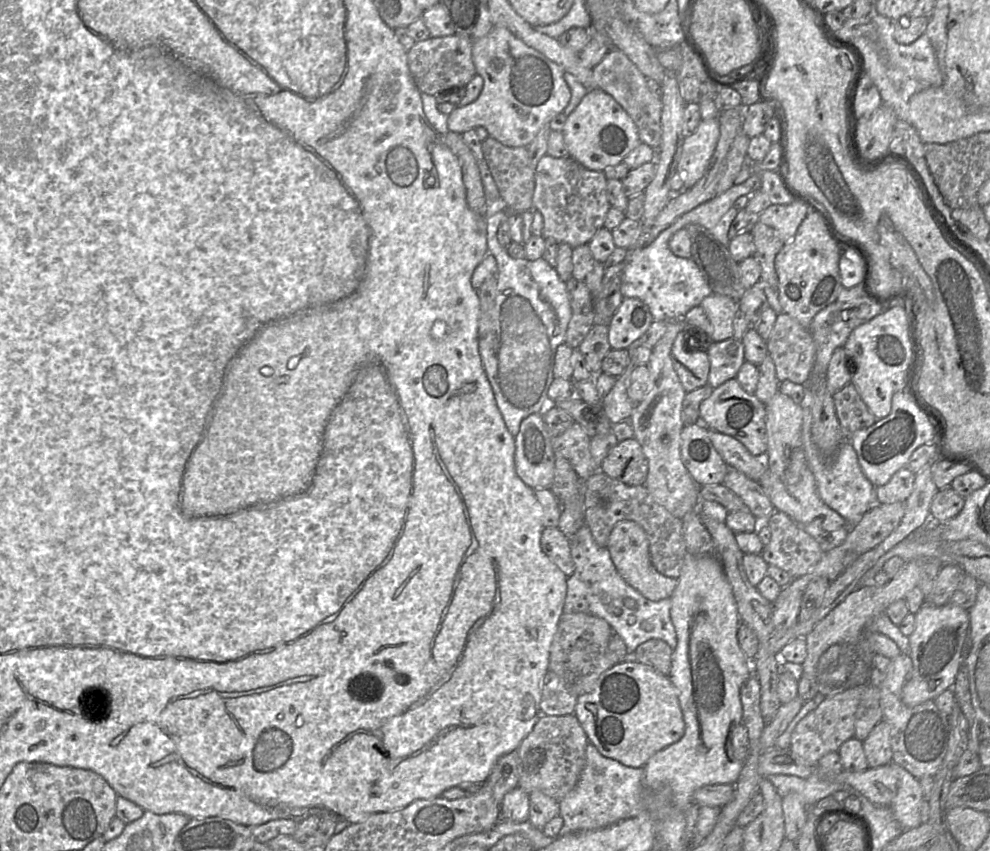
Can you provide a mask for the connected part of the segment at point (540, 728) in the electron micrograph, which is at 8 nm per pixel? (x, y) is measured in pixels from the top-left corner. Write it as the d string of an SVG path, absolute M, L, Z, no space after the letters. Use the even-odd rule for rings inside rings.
M574 714L563 716L541 715L539 720L535 724L533 730L523 739L523 741L521 742L520 746L517 749L520 758L520 773L518 787L523 789L528 794L530 794L530 792L533 790L540 790L544 794L552 798L555 798L558 801L561 801L561 799L563 799L567 794L569 794L574 789L579 780L581 771L586 763L586 747L588 744L589 744L588 737L585 731L583 730L580 722L578 721L577 717Z

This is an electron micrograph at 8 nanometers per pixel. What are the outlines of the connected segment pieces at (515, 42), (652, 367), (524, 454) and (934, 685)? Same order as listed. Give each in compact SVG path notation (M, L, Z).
M494 26L484 37L474 39L472 59L476 73L483 78L483 88L478 98L465 106L456 106L448 116L448 129L463 134L476 127L484 127L489 136L509 147L527 147L539 130L561 113L568 104L571 92L564 80L564 70L539 51L526 45L510 30Z
M682 320L668 321L667 330L652 348L650 361L647 364L651 375L651 389L644 400L634 408L628 420L633 428L634 438L641 445L648 460L648 476L645 487L656 503L663 506L673 516L681 520L687 513L697 510L702 501L699 493L700 486L695 483L681 459L681 432L684 428L682 422L682 404L686 391L678 378L671 359L671 350L675 338L680 331L684 331L685 337L685 330L690 330L690 328L689 326L685 326Z
M541 413L531 414L521 422L515 437L515 468L519 478L532 489L550 489L555 455Z
M925 602L914 615L915 628L909 636L907 654L912 661L912 670L901 694L906 706L914 707L934 700L943 691L953 687L956 674L963 664L963 645L970 626L968 611L949 603L937 607Z

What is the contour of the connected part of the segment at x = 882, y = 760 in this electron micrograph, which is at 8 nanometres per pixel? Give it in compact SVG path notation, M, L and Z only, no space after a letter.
M880 721L863 741L863 749L869 768L875 768L892 762L892 749L889 726Z

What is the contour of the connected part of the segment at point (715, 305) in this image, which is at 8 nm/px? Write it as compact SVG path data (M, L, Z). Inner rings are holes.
M712 293L702 300L700 306L711 323L711 340L720 342L734 337L733 319L738 302L730 297Z

